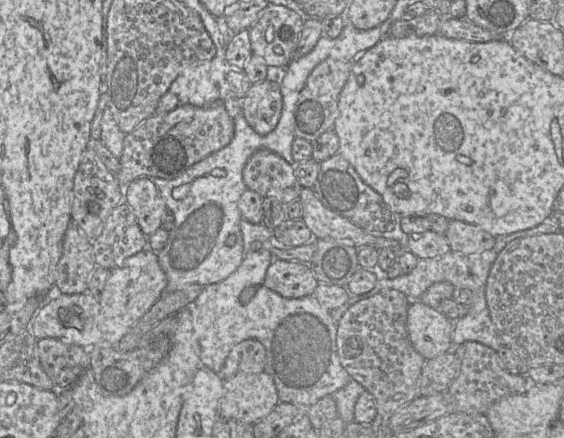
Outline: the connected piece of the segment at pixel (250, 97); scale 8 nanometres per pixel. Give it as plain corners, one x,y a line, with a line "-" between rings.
279,73
252,84
242,100
247,123
260,135
271,132
279,122
283,100

